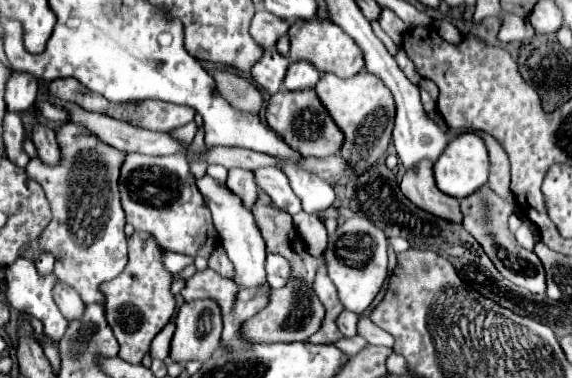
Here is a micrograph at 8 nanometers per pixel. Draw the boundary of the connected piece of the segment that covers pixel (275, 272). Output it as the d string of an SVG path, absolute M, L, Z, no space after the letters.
M269 253L265 261L265 271L267 271L267 283L271 285L271 289L283 287L289 279L289 263L281 255Z

